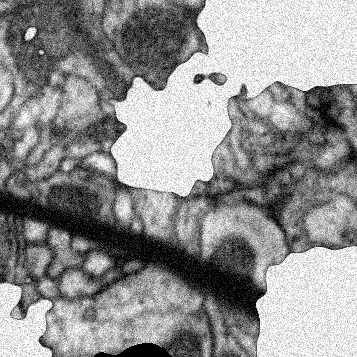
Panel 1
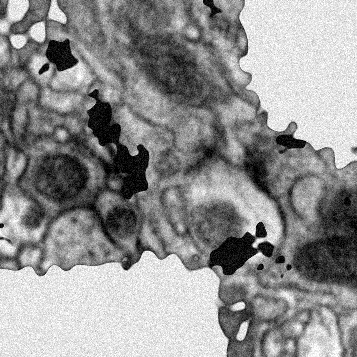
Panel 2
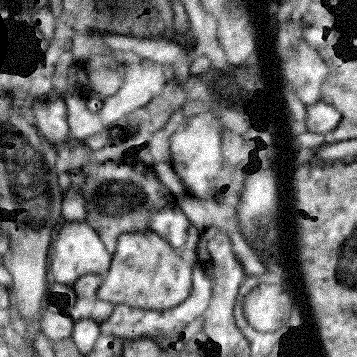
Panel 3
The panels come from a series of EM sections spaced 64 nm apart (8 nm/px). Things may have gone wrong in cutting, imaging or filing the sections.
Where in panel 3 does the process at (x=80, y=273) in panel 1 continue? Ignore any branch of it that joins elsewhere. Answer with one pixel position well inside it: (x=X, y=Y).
(x=85, y=333)

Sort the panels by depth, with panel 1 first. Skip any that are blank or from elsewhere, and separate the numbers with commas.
1, 2, 3

